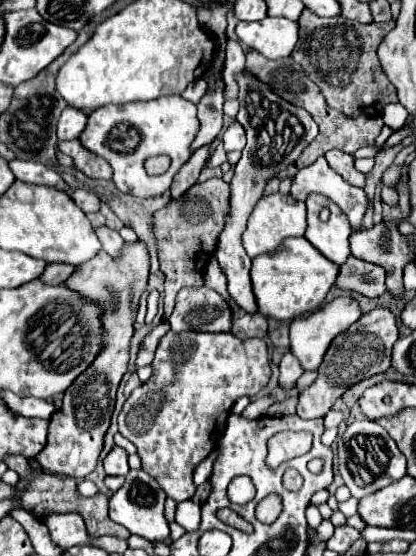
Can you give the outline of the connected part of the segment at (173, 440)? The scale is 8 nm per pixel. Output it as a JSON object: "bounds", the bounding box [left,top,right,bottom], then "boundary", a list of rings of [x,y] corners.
{"bounds":[119,332,271,502],"boundary":[[[167,332],[157,346],[153,360],[153,376],[135,388],[119,414],[119,432],[137,446],[143,470],[151,474],[168,497],[177,502],[191,499],[197,489],[193,482],[195,466],[205,460],[223,436],[225,420],[231,406],[241,396],[255,396],[271,378],[267,344],[263,340],[239,340],[231,332]]]}

